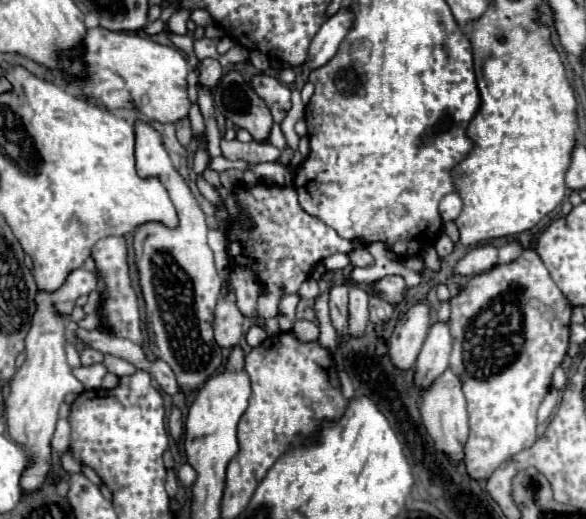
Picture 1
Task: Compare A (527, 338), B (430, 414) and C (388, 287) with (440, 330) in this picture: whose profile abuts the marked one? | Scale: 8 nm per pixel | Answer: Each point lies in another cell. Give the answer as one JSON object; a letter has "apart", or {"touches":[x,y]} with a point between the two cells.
{"A":{"touches":[451,344]},"B":{"touches":[435,379]},"C":"apart"}

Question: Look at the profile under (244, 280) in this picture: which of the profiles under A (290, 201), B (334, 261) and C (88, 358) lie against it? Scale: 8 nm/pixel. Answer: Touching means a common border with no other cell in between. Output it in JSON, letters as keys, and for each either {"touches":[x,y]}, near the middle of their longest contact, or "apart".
{"A":{"touches":[257,305]},"B":"apart","C":"apart"}

